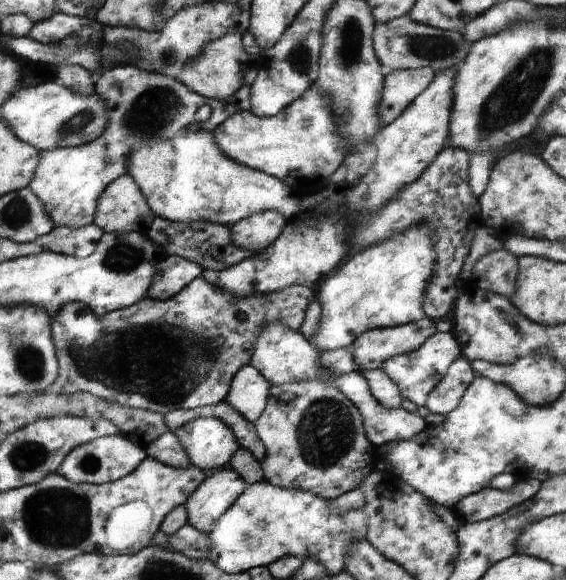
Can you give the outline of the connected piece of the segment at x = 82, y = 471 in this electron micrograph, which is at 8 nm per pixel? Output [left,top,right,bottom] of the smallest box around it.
[57,433,147,484]

